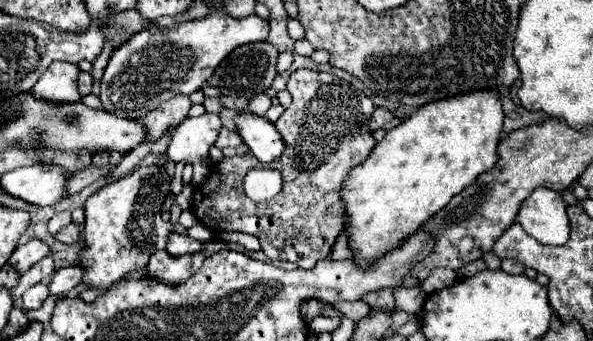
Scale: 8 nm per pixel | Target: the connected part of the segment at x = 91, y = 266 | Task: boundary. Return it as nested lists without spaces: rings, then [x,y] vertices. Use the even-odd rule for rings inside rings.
[[[140,167],[86,199],[84,249],[78,261],[78,267],[84,269],[82,283],[86,287],[108,289],[130,273],[144,269],[150,255],[166,247],[172,225],[162,221],[160,211],[168,193],[170,181],[162,167]]]

